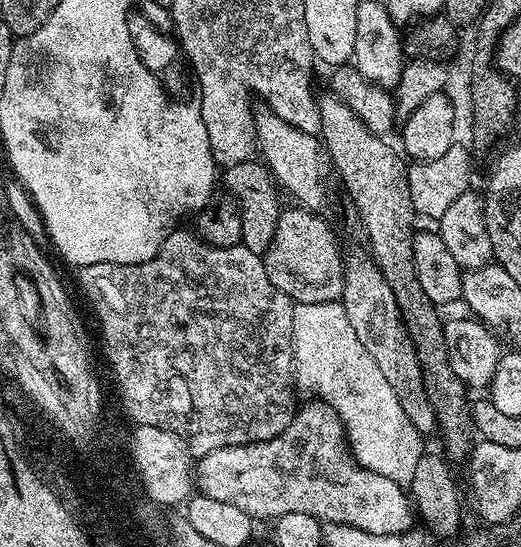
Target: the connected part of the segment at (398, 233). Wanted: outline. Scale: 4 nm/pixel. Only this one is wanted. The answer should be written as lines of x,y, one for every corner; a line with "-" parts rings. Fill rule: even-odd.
330,92
324,94
324,98
317,102
318,137
330,165
331,162
335,165
335,170
363,221
363,230
371,245
369,253
375,261
375,267
381,272
385,284
393,288
397,308
421,364
421,376
425,380
429,404
435,413
438,433
443,433
442,449
452,463
462,463
473,449
472,403
467,402
468,386
461,380
461,376
457,376
457,372
453,372
453,364
449,362
443,331
444,319
439,318
440,311
429,300
429,296
425,296
421,280
417,280
417,264
413,264
417,215
409,196
408,163
404,155
398,149
395,151
387,140
369,132
369,128
361,124
359,117
337,95

